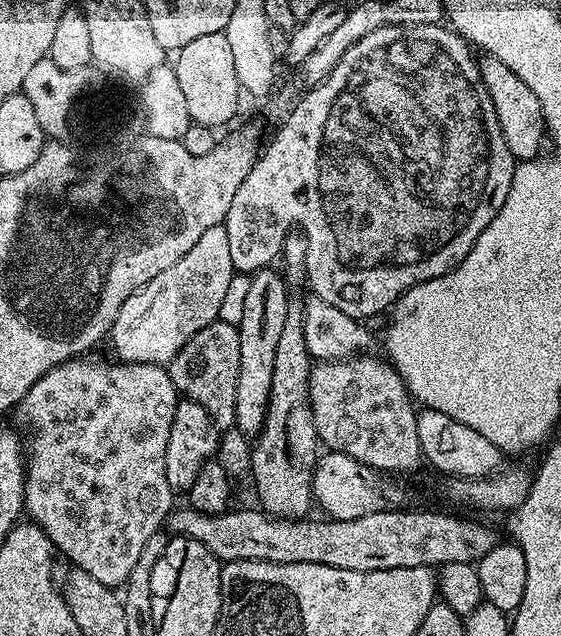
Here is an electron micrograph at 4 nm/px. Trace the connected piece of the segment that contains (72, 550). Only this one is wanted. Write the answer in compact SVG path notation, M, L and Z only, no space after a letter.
M95 352L86 356L78 356L55 366L37 384L33 384L17 405L17 414L25 421L31 422L35 435L29 438L29 453L25 458L25 473L23 475L23 504L30 521L43 529L54 543L56 551L63 554L72 562L76 570L84 570L99 580L101 584L112 588L122 587L126 582L129 572L133 572L133 564L137 564L137 556L141 556L141 548L145 548L145 540L149 536L160 533L161 527L166 523L168 514L173 509L171 497L173 491L169 480L165 476L165 452L169 448L169 432L173 428L173 416L181 395L176 390L170 373L162 365L153 362L121 362L110 360L106 362L98 358Z

